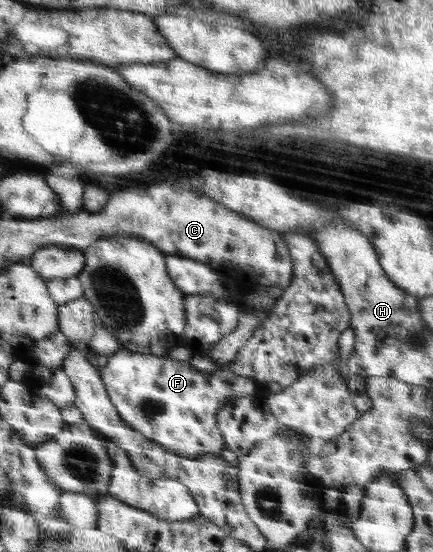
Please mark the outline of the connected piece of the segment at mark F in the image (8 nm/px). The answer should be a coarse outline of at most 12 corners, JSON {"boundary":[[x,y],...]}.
{"boundary":[[120,349],[119,416],[180,456],[217,456],[217,414],[258,391],[227,368]]}

